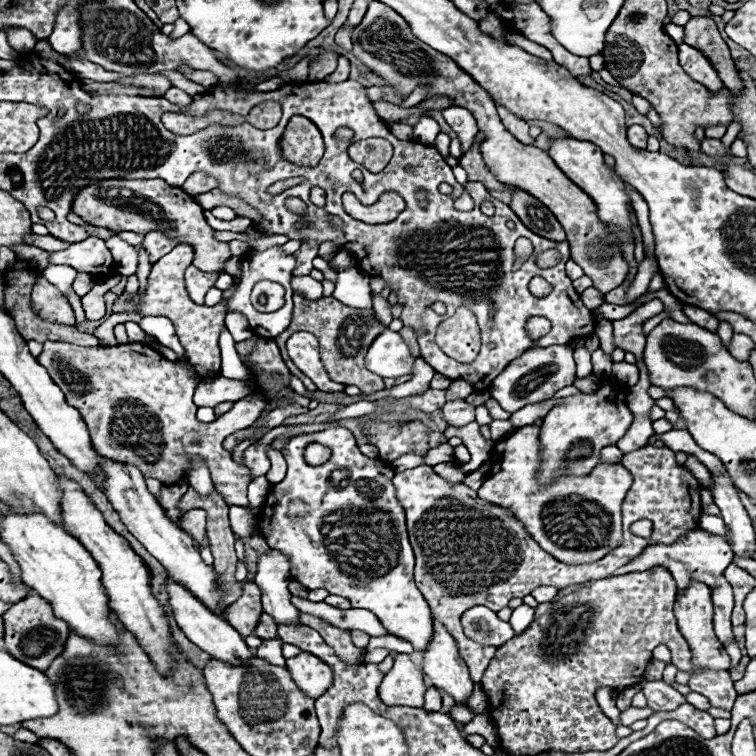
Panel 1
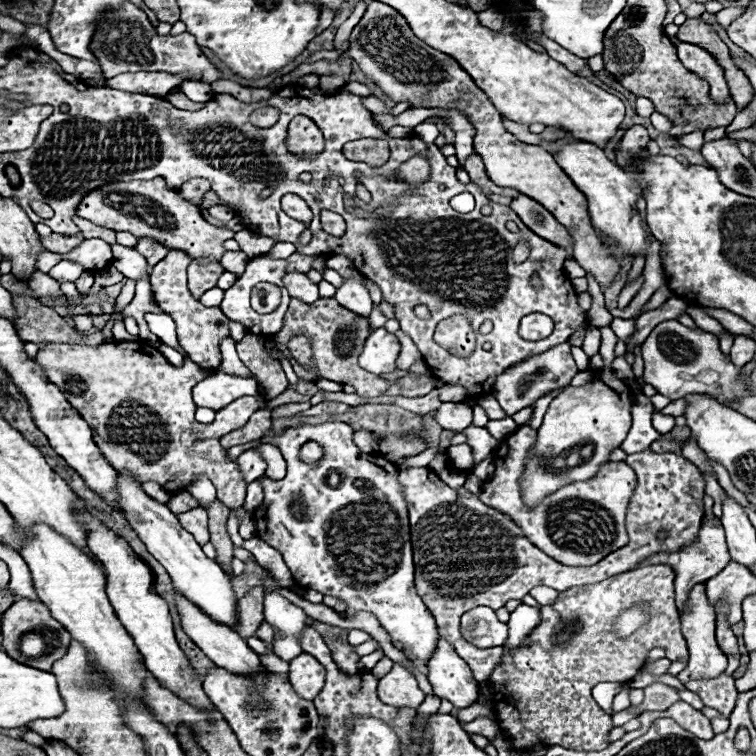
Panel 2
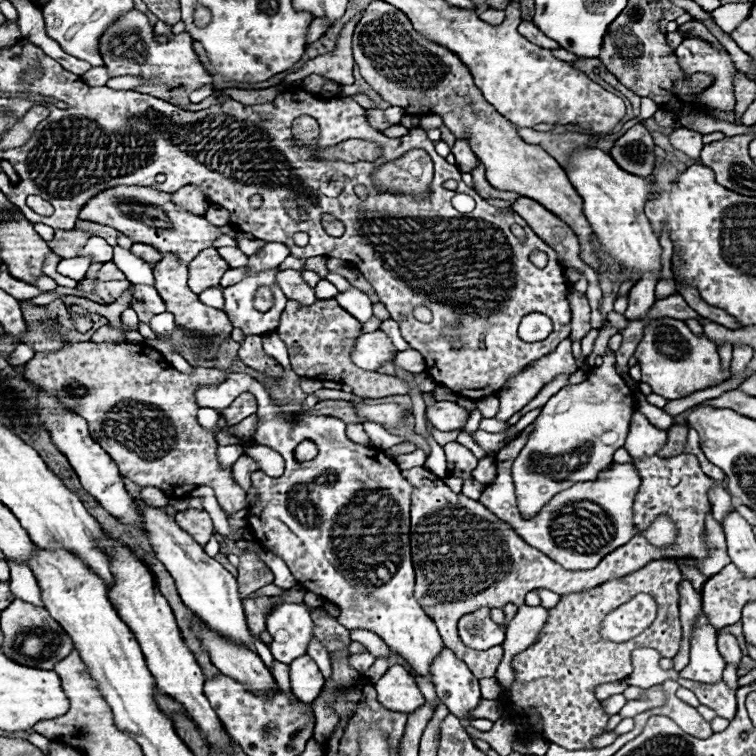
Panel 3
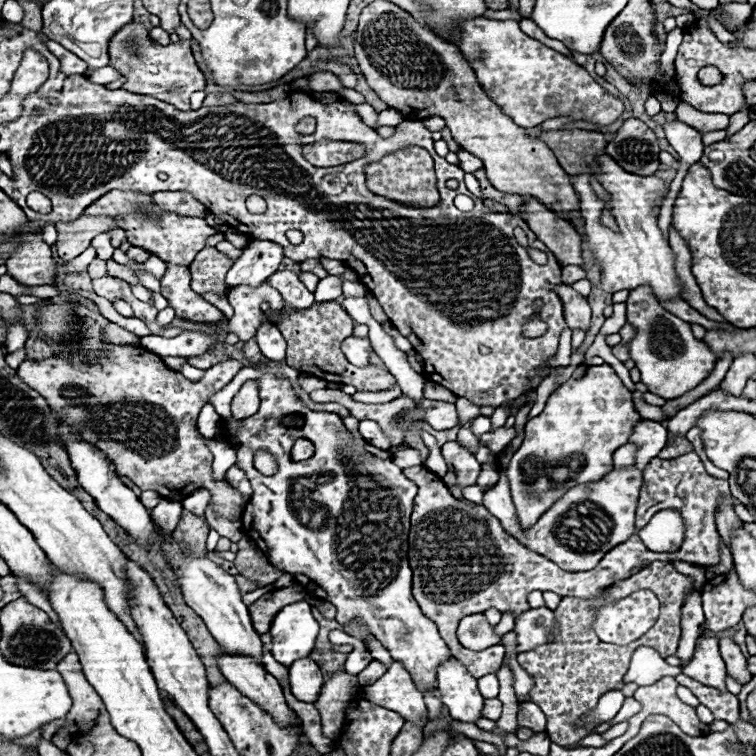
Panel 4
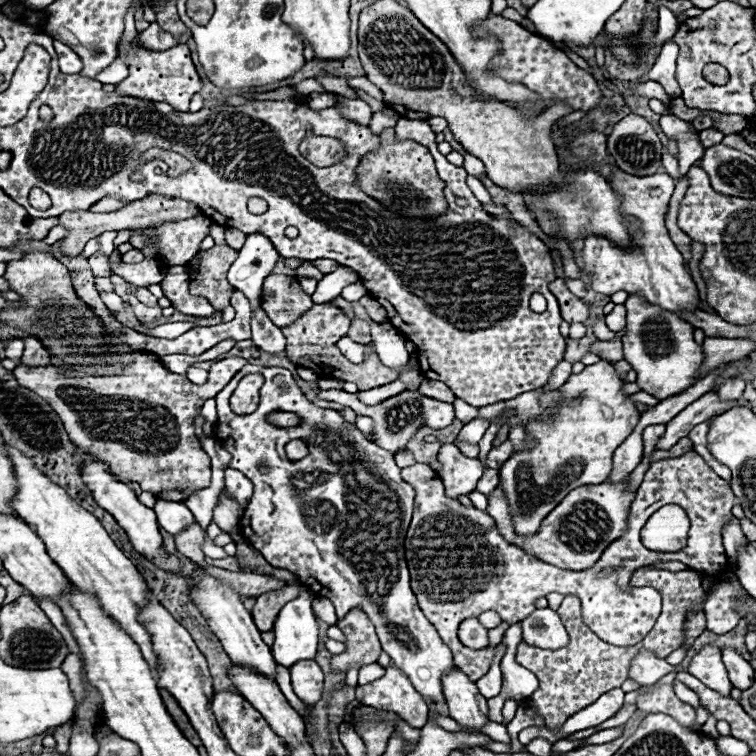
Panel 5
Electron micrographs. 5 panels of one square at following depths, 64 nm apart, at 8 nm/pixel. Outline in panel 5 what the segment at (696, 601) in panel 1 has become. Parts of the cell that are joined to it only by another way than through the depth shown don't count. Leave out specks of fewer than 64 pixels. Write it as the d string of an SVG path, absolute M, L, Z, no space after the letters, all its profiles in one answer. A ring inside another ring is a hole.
M706 644L690 662L688 672L692 676L696 676L702 684L706 684L708 688L720 692L722 696L728 696L732 690L732 684L728 680L726 668L722 664L720 658L720 650L716 646Z

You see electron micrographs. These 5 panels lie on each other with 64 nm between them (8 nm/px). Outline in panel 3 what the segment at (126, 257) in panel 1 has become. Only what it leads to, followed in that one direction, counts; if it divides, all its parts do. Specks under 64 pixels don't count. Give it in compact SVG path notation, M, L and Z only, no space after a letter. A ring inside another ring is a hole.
M114 246L112 262L118 266L120 272L126 274L126 280L130 284L148 284L148 286L154 286L152 268L148 266L148 262L144 262L138 256L134 256L130 250Z

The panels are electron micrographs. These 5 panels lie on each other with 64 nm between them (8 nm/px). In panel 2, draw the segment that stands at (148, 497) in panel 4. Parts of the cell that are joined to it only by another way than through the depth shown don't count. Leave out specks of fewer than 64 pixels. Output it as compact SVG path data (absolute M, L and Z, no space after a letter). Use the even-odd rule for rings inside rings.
M144 482L142 484L142 488L146 490L146 494L148 496L152 496L154 500L158 500L158 502L162 502L162 504L166 504L166 490L160 486L160 484L156 484L156 482Z

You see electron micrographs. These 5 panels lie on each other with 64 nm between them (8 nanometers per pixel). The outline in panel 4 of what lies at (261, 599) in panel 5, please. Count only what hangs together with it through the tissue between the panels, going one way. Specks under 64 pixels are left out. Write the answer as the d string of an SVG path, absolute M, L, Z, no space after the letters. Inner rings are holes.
M300 584L290 586L290 588L274 590L274 592L270 592L270 594L264 594L262 598L258 598L254 604L248 606L250 618L252 618L252 626L256 628L258 634L268 632L270 622L272 622L272 616L274 616L280 608L284 608L286 604L304 600L304 596L306 596L306 590L304 590Z

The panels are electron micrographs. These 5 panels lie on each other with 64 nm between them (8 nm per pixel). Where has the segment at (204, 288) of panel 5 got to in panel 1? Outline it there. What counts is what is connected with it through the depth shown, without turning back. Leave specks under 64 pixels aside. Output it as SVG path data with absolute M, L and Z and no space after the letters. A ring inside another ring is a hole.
M190 266L186 270L186 290L188 290L190 298L196 304L204 304L204 296L214 286L216 278L218 278L218 274L208 274L208 272L198 270L196 266Z

